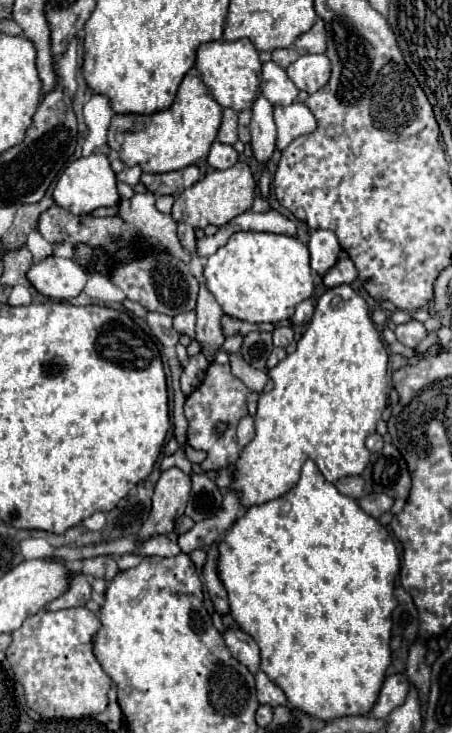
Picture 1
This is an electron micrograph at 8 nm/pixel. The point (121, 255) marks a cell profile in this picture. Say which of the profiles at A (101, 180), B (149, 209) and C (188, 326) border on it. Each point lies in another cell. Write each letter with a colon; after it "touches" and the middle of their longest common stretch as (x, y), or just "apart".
A: touches (70, 211)
B: touches (132, 227)
C: touches (183, 313)

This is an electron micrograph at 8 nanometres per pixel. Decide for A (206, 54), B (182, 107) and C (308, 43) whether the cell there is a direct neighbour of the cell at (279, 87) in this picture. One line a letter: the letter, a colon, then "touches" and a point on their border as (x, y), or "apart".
A: touches (259, 78)
B: apart
C: apart

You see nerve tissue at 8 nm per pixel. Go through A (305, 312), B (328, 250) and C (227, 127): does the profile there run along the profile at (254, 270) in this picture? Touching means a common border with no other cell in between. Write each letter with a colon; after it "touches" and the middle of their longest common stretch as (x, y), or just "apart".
A: touches (298, 304)
B: touches (309, 258)
C: apart

